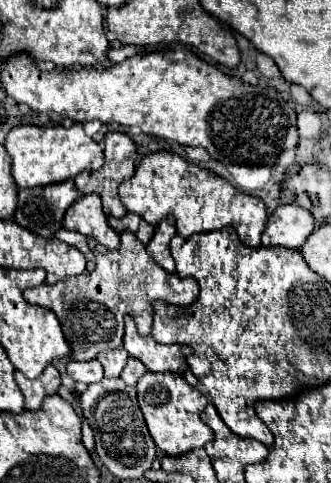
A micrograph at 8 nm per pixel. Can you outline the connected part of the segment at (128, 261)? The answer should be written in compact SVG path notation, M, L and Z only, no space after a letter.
M124 231L120 251L108 251L98 247L90 239L90 247L96 255L96 269L82 273L74 279L64 279L52 287L32 287L24 291L24 299L32 305L46 307L56 313L62 333L72 349L74 361L96 359L98 353L108 349L120 349L124 337L124 315L132 315L142 337L150 335L154 303L162 301L172 307L190 307L198 299L198 283L194 279L180 279L174 273L166 273L148 257L142 241L134 233Z

